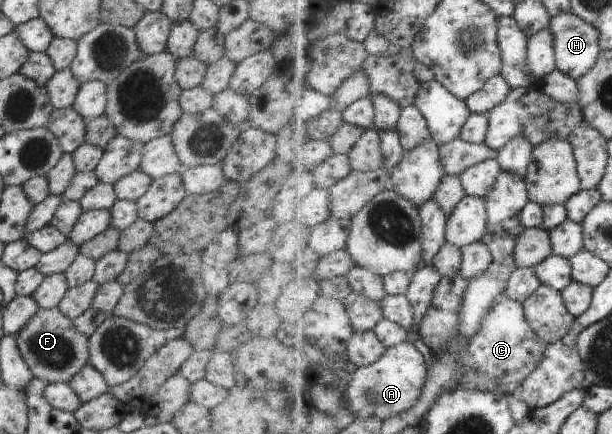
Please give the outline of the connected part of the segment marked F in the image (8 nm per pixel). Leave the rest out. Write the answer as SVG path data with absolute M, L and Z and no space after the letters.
M58 307L38 309L31 321L19 331L16 337L17 349L19 349L23 361L25 361L34 377L42 379L46 384L69 382L76 373L79 373L88 364L88 337L83 335L83 332L80 332L73 325L73 320L63 315L63 312L59 311Z

